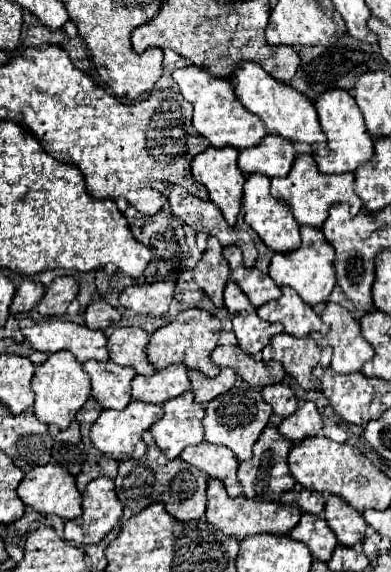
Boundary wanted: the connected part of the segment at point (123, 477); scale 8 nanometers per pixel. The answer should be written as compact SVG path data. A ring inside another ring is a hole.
M148 431L142 435L142 439L148 445L146 455L138 461L122 461L120 469L118 469L118 475L114 479L116 493L122 499L124 507L132 509L132 513L138 513L144 507L148 507L150 503L164 501L166 511L172 517L176 517L178 521L200 519L206 511L206 485L208 485L208 479L210 479L208 473L184 463L180 457L168 459L158 449L158 445L154 443L154 439Z

